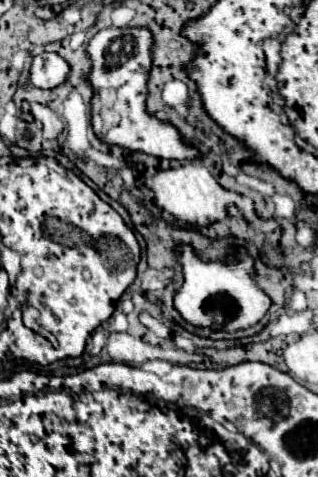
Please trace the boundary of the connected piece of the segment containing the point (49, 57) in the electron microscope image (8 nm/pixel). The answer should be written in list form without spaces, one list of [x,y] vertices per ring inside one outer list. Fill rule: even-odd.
[[[43,52],[33,58],[31,64],[31,84],[43,90],[65,84],[69,76],[69,64],[57,52]]]

